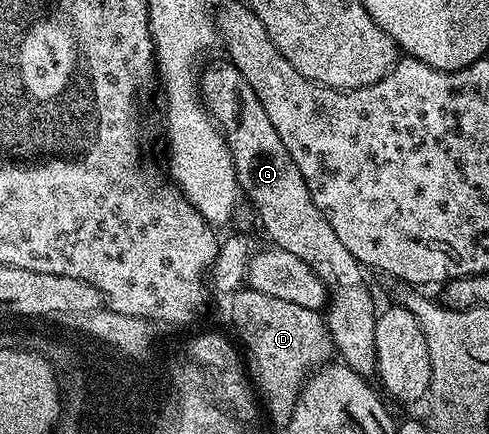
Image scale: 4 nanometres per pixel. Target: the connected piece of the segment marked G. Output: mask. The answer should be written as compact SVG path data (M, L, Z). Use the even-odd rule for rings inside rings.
M221 61L208 67L203 74L201 71L197 79L198 97L228 144L234 168L238 171L241 193L254 205L263 232L274 241L271 243L277 249L292 252L292 256L304 260L304 264L308 264L308 268L312 268L312 272L316 272L326 285L328 305L324 317L337 357L356 373L373 375L378 369L378 314L374 310L374 298L362 279L364 267L352 252L348 252L348 248L344 248L332 224L324 220L324 212L316 208L308 184L304 184L304 176L300 176L300 168L296 168L296 160L288 156L288 148L284 148L284 140L280 140L276 128L272 128L272 120L268 120L264 104L260 104L256 92L252 92L252 84L240 76L231 62Z

